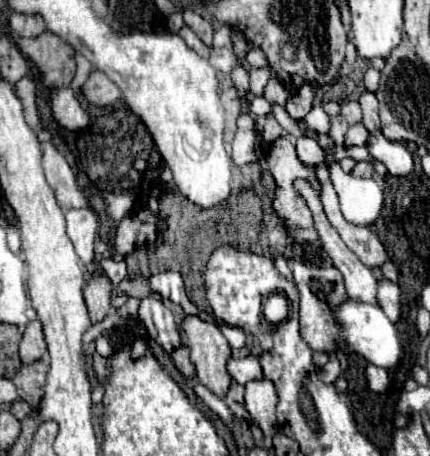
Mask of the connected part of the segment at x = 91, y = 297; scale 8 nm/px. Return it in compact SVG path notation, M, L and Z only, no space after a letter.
M96 273L84 287L84 299L90 311L90 319L92 323L102 321L108 311L110 311L110 303L112 303L112 283L108 279L108 275L104 273Z

